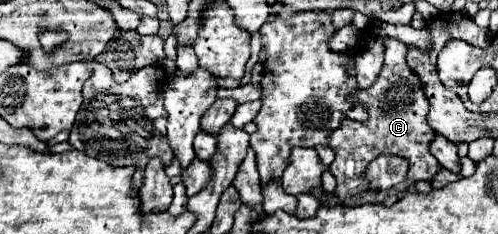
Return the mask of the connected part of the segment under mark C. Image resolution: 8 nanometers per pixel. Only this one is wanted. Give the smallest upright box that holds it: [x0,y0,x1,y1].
[329,39,441,205]

